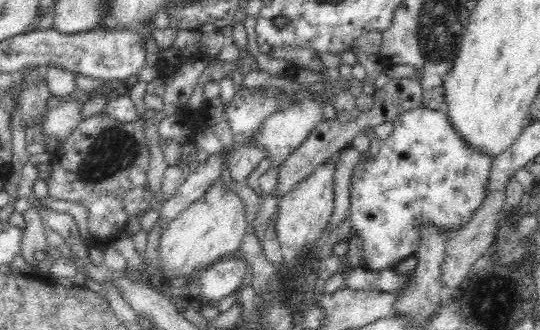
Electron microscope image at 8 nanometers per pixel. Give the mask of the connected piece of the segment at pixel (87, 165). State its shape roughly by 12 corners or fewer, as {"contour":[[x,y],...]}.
{"contour":[[82,119],[51,154],[52,198],[104,242],[147,188],[143,124]]}

